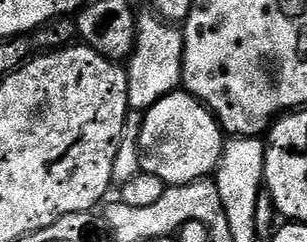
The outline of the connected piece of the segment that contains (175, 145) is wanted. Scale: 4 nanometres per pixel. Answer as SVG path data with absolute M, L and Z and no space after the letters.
M175 92L164 96L150 110L145 111L142 131L138 134L138 158L142 161L141 173L160 176L167 187L183 186L189 182L201 182L209 179L222 163L224 131L208 107L200 99L185 92Z

